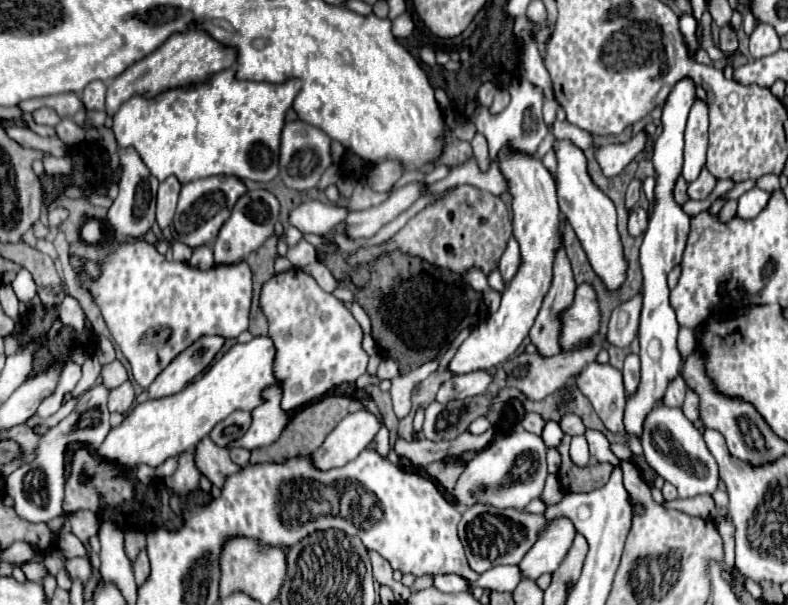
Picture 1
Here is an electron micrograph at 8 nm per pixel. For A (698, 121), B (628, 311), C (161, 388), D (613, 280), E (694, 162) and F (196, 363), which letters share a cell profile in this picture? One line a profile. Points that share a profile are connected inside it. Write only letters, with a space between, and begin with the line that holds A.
A E
B
C F
D

